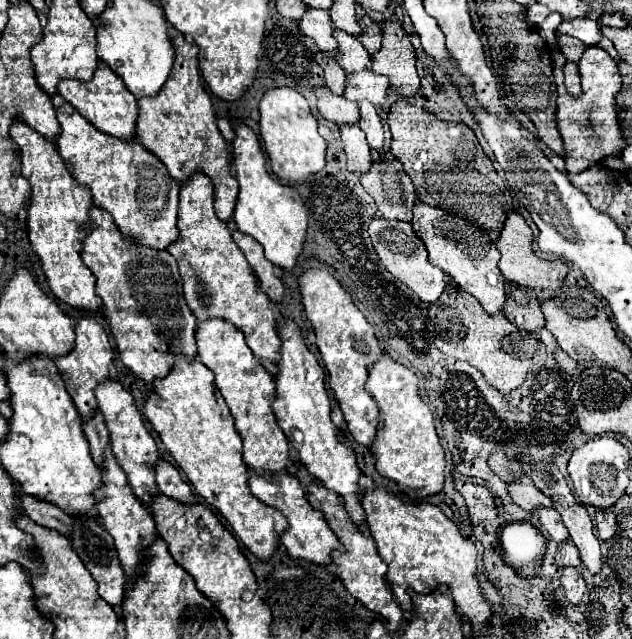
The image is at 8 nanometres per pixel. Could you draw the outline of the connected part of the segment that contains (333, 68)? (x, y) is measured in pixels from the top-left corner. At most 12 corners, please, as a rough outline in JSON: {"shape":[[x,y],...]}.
{"shape":[[326,52],[316,54],[326,86],[342,96],[346,72]]}

